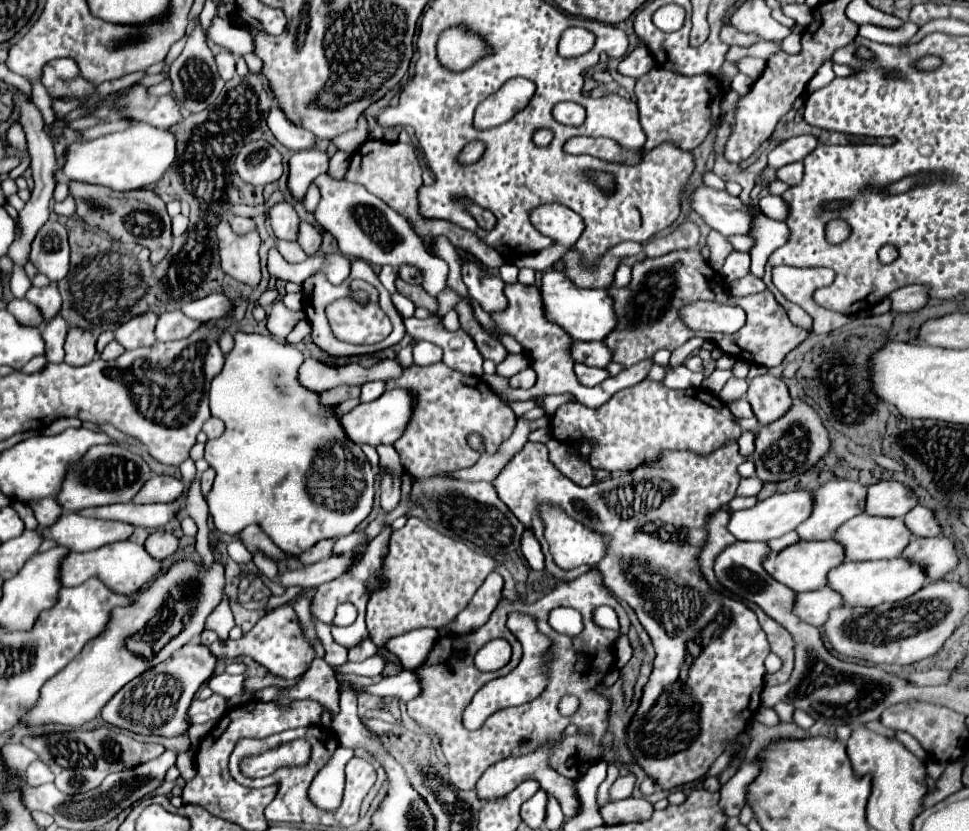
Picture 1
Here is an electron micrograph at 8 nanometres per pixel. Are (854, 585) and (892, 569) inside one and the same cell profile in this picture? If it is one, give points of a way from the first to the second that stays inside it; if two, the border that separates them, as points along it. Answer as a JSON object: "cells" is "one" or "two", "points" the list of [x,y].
{"cells":"one","points":[[873,581]]}

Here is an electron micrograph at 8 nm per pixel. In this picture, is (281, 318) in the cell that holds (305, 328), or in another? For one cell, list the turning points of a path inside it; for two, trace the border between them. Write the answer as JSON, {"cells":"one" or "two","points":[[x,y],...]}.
{"cells":"two","points":[[286,340],[288,335],[294,329],[294,327],[301,320],[306,319]]}

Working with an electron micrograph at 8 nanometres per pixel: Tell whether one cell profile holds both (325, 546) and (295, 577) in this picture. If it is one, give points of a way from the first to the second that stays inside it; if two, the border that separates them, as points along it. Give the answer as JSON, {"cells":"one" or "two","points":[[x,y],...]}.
{"cells":"two","points":[[303,566],[310,566],[314,563],[318,563],[318,561],[322,561],[322,559],[326,559],[326,557],[329,557],[333,552]]}

